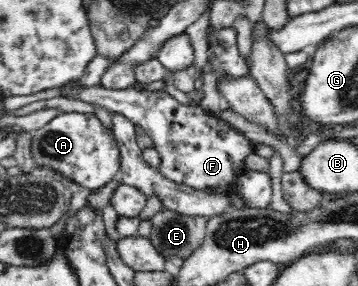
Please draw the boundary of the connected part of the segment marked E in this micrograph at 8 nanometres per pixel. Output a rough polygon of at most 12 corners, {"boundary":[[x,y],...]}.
{"boundary":[[162,210],[149,241],[162,258],[188,260],[207,232],[204,216]]}

